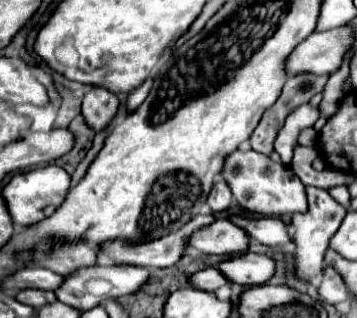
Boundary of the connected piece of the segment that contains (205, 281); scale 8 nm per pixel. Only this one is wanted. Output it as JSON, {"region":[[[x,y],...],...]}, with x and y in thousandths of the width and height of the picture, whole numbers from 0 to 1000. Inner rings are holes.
{"region":[[[574,843],[574,849],[552,855],[552,862],[541,862],[541,893],[535,899],[602,918],[602,912],[613,912],[630,893],[641,893],[641,881],[619,862],[613,843]]]}

